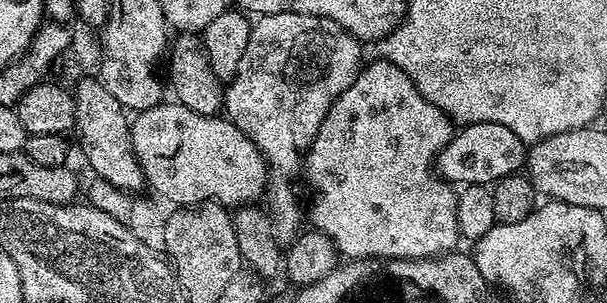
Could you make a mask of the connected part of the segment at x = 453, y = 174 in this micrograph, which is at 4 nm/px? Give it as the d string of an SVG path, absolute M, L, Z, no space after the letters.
M476 122L465 124L460 130L436 156L435 172L445 182L467 186L490 185L500 178L521 172L527 166L527 144L504 125Z

